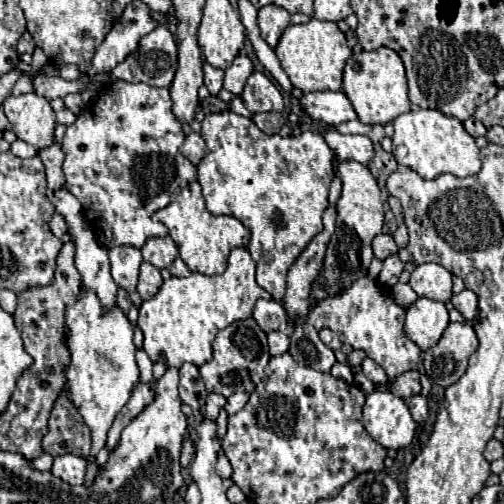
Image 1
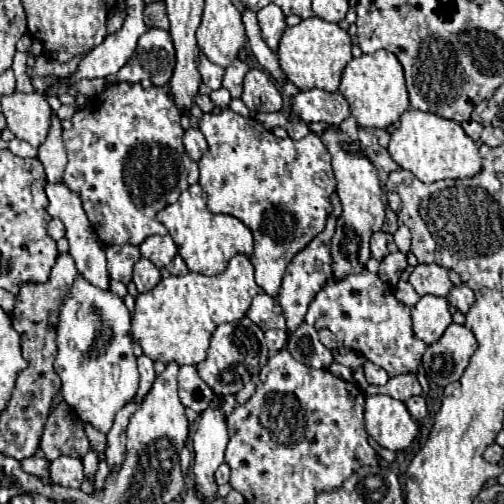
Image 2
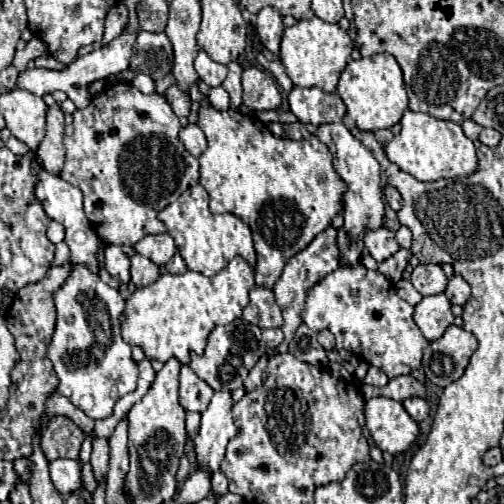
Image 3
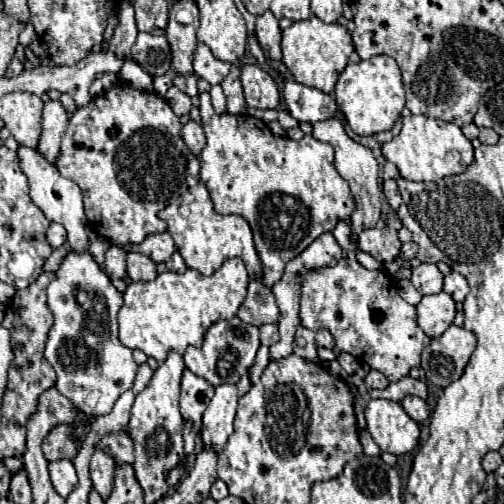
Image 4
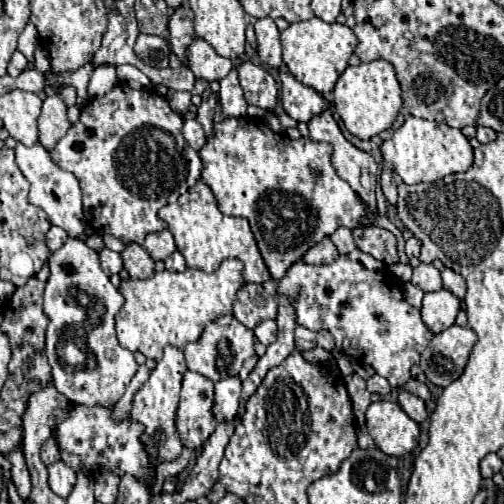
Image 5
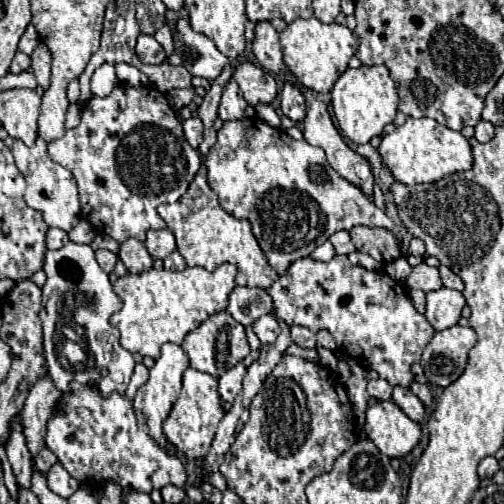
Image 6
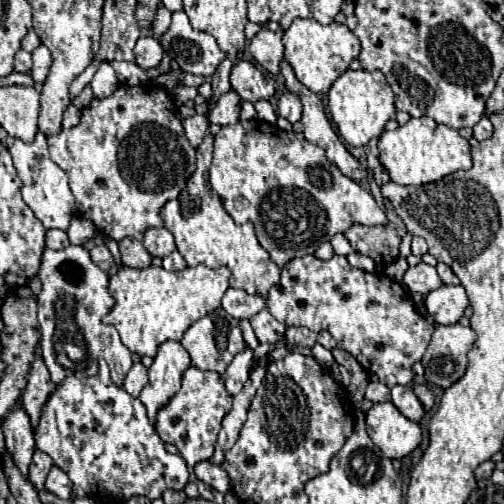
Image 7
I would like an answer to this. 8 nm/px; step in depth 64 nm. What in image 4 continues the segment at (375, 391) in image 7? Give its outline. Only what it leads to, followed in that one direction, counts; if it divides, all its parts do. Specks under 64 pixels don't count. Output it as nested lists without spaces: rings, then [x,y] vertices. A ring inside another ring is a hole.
[[[370,370],[368,376],[364,378],[364,382],[366,382],[366,388],[380,388],[382,390],[382,388],[388,386],[386,376],[382,372],[378,372],[378,370]]]

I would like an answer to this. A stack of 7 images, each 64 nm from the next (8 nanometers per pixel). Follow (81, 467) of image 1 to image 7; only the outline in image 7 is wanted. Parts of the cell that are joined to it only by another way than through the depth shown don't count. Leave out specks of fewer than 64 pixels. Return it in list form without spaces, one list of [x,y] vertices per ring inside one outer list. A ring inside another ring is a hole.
[[[52,466],[46,484],[44,484],[50,492],[54,492],[60,498],[70,498],[72,496],[72,482],[66,476],[66,472],[62,472],[58,466]]]

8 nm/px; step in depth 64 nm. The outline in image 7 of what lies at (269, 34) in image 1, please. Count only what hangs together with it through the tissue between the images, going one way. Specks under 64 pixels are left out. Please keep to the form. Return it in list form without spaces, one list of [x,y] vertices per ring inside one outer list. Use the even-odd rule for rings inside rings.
[[[262,28],[250,42],[250,54],[266,72],[278,74],[280,72],[280,60],[284,54],[280,34],[276,34],[268,28]]]

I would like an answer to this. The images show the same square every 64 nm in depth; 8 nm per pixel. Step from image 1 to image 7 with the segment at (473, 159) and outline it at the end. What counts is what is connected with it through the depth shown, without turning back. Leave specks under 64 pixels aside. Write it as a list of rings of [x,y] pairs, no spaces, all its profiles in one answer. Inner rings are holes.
[[[410,118],[404,126],[398,126],[394,132],[384,132],[378,142],[380,148],[380,162],[388,170],[390,178],[396,184],[428,184],[442,180],[444,176],[456,170],[468,170],[472,166],[470,158],[470,144],[466,138],[444,124],[436,124],[432,118]]]

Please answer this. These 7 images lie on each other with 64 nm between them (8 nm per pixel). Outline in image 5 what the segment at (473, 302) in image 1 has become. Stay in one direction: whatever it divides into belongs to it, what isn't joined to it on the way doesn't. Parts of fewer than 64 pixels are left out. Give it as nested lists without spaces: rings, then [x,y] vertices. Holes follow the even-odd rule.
[[[446,268],[444,272],[442,272],[442,280],[444,280],[444,288],[446,290],[450,290],[454,296],[458,296],[460,300],[464,298],[464,294],[466,294],[466,280],[460,276],[460,274],[456,274],[456,272],[452,272],[450,268]]]

